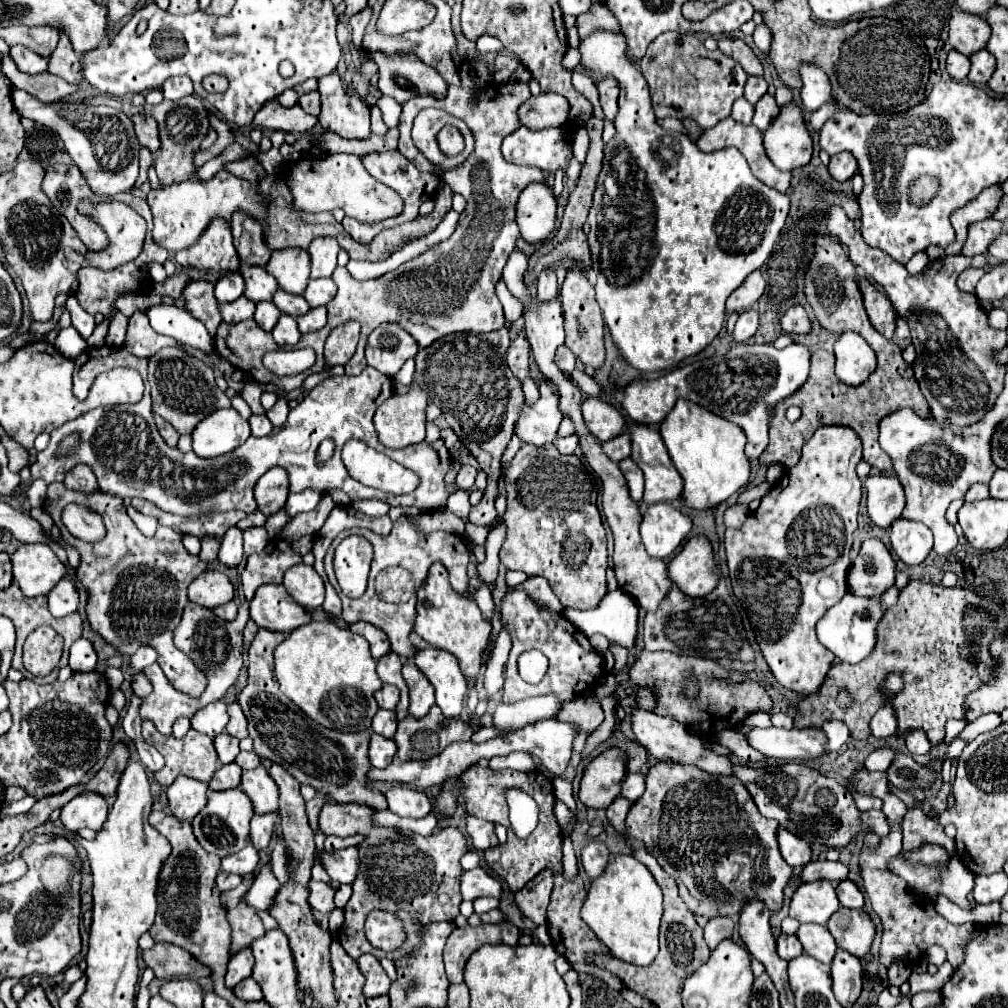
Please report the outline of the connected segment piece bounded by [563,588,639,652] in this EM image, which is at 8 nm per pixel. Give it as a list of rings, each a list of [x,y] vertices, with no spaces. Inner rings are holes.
[[[615,588],[611,592],[607,592],[601,602],[595,608],[589,610],[573,610],[573,608],[565,608],[563,616],[581,632],[585,632],[585,636],[591,634],[603,634],[609,642],[623,646],[631,652],[631,648],[635,646],[635,638],[637,638],[637,618],[639,618],[639,606],[633,600],[633,596],[629,596],[627,592],[621,592],[621,588]]]

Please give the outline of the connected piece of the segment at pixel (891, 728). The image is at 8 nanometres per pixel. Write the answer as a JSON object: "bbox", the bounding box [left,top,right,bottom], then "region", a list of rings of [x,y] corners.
{"bbox":[871,704,897,738],"region":[[[885,704],[871,718],[871,730],[873,730],[873,736],[877,736],[877,738],[887,738],[887,736],[895,734],[895,730],[897,730],[897,716],[895,716],[895,710],[889,704]]]}

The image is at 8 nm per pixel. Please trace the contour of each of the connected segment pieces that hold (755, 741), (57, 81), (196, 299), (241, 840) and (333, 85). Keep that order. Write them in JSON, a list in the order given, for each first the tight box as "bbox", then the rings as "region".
[{"bbox":[745,728,827,760],"region":[[[753,728],[745,734],[747,742],[765,756],[785,760],[815,760],[823,754],[827,738],[821,730],[783,730],[783,728]]]},{"bbox":[1,56,79,102],"region":[[[1,56],[1,68],[3,74],[19,88],[29,92],[35,98],[41,98],[43,102],[53,102],[53,100],[61,100],[73,92],[77,92],[79,86],[73,86],[49,72],[37,74],[37,76],[29,76],[17,70],[17,66],[13,64],[11,56]]]},{"bbox":[181,280,221,336],"region":[[[207,280],[187,282],[181,298],[185,300],[185,310],[197,320],[201,320],[207,326],[209,334],[215,336],[217,326],[221,324],[221,314],[219,314],[219,304],[213,296],[213,284]]]},{"bbox":[193,788,253,858],"region":[[[241,788],[225,790],[225,792],[209,792],[207,806],[193,818],[193,832],[199,844],[219,858],[239,852],[249,844],[249,820],[253,816],[253,804],[249,796]]]},{"bbox":[317,72,371,138],"region":[[[337,72],[319,78],[317,92],[319,92],[321,104],[323,104],[321,114],[319,114],[319,122],[321,122],[323,130],[335,132],[343,138],[367,138],[371,134],[371,130],[369,130],[369,106],[361,98],[349,96],[343,90],[343,82],[341,82],[341,76]]]}]

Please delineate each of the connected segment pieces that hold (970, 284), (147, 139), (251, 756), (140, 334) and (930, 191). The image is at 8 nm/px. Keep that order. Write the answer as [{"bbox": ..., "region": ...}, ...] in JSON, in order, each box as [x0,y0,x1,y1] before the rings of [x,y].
[{"bbox":[959,268,985,292],"region":[[[969,268],[969,270],[963,270],[963,274],[959,276],[959,288],[963,292],[975,292],[975,286],[979,282],[979,278],[985,274],[983,268]]]},{"bbox":[133,114,161,152],"region":[[[137,114],[137,116],[133,116],[133,124],[135,124],[135,132],[137,132],[139,142],[143,146],[147,146],[151,152],[157,152],[161,146],[157,120],[153,120],[151,114]]]},{"bbox":[235,752,261,770],"region":[[[241,752],[235,760],[243,770],[251,770],[251,768],[257,768],[261,764],[261,758],[255,754],[255,752]]]},{"bbox":[123,310,177,358],"region":[[[135,310],[133,316],[129,318],[129,328],[123,346],[125,350],[139,358],[151,358],[163,346],[177,346],[177,342],[173,338],[157,334],[149,324],[147,314],[143,310]]]},{"bbox":[909,176,937,206],"region":[[[921,176],[909,188],[909,202],[915,206],[925,206],[935,194],[937,194],[937,180],[931,176]]]}]

